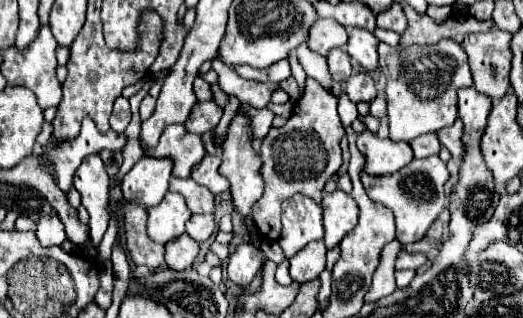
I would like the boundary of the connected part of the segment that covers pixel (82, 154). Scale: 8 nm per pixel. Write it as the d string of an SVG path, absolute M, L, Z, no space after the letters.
M85 117L81 123L81 131L75 139L55 139L51 137L47 141L47 149L43 153L45 161L51 165L55 183L61 191L67 191L73 185L73 173L81 165L81 161L91 155L99 153L103 149L109 151L121 151L127 143L125 133L115 133L109 129L107 133L101 133L93 119Z

